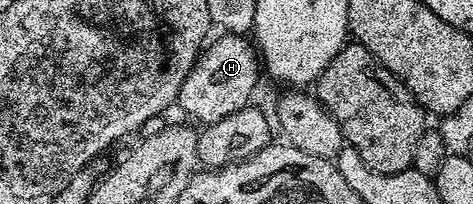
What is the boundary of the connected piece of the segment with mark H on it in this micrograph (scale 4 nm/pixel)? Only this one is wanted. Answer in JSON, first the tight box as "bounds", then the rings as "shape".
{"bounds":[176,33,260,125],"shape":[[[222,33],[217,37],[219,39],[214,44],[211,42],[198,56],[184,85],[180,85],[176,100],[177,106],[182,106],[183,113],[195,119],[190,121],[198,125],[215,123],[220,121],[220,117],[228,117],[228,113],[251,106],[253,99],[250,98],[258,83],[258,71],[260,75],[260,56],[247,36]]]}

